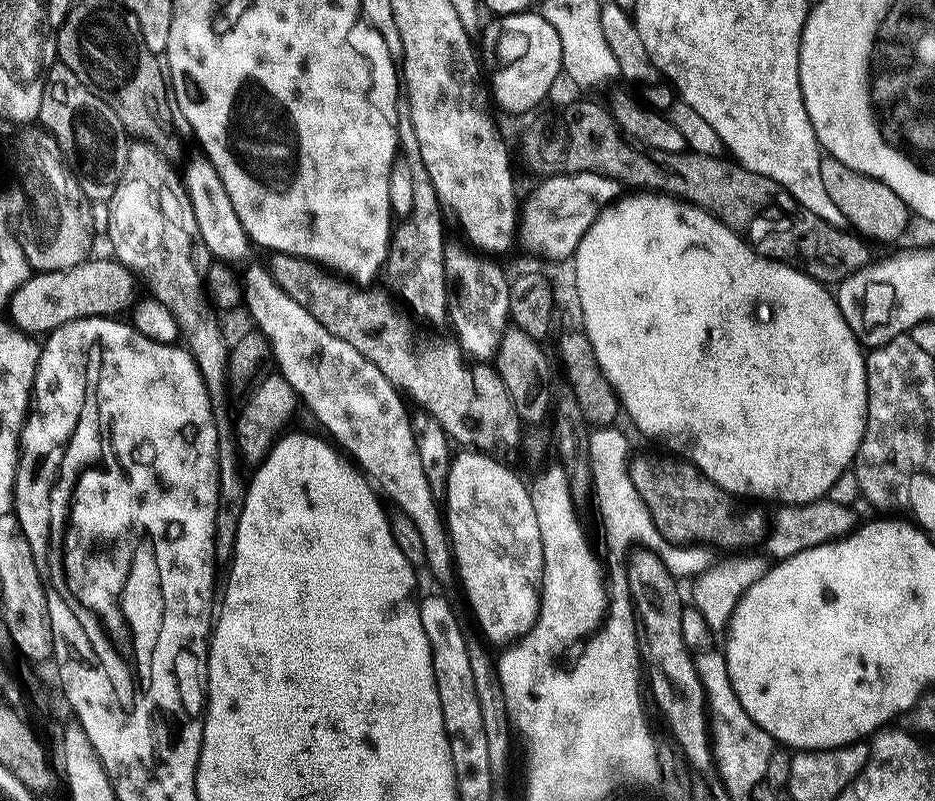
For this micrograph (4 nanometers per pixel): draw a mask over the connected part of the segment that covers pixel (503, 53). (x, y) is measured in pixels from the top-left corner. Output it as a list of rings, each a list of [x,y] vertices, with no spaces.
[[[529,10],[492,18],[488,25],[483,25],[483,36],[482,60],[486,65],[486,80],[495,107],[497,104],[502,111],[512,116],[520,116],[538,107],[547,98],[548,91],[555,86],[556,79],[562,76],[564,63],[558,30],[554,30],[554,26],[550,26],[550,22],[539,11]]]

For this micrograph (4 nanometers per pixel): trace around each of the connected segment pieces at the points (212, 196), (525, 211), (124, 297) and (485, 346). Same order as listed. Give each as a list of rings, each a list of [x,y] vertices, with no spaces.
[[[197,154],[185,166],[184,192],[186,203],[192,209],[199,243],[208,249],[209,257],[220,262],[228,262],[226,260],[238,259],[240,252],[250,248],[248,233],[240,224],[238,214],[230,202],[230,194],[226,194],[226,186],[222,186],[222,178],[218,170],[214,170],[214,166],[203,155]]]
[[[575,172],[574,174],[566,174],[565,176],[546,176],[543,177],[539,181],[540,185],[537,186],[536,189],[533,190],[532,193],[529,194],[529,200],[525,202],[523,201],[522,204],[522,219],[519,221],[518,228],[519,231],[522,233],[524,232],[524,240],[526,243],[529,244],[532,248],[541,248],[544,251],[544,256],[551,258],[555,252],[565,252],[569,258],[575,256],[576,254],[576,247],[578,246],[578,242],[582,238],[582,234],[586,232],[589,225],[591,225],[596,220],[596,213],[600,211],[602,207],[602,199],[600,200],[600,195],[603,194],[604,188],[602,185],[601,177],[595,176],[593,172]]]
[[[89,258],[65,272],[36,272],[29,275],[7,303],[7,319],[25,334],[47,334],[72,320],[85,320],[91,316],[112,318],[120,314],[116,312],[124,307],[125,311],[133,303],[132,291],[138,285],[137,277],[115,258],[96,259]]]
[[[461,243],[445,245],[445,278],[448,280],[447,315],[452,315],[452,328],[455,339],[464,349],[465,357],[476,362],[488,362],[496,355],[500,337],[509,323],[509,281],[496,270],[478,264],[471,251]]]

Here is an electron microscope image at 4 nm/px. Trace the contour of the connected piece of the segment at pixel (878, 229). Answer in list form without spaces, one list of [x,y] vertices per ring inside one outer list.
[[[825,155],[821,159],[820,174],[822,186],[826,186],[826,194],[830,194],[833,209],[844,215],[845,222],[843,221],[843,223],[855,235],[868,242],[881,240],[882,243],[888,244],[891,240],[898,239],[907,230],[910,213],[902,202],[902,198],[898,198],[898,194],[894,194],[894,190],[890,190],[890,186],[886,186],[866,174],[850,170],[850,166],[838,162],[830,155]]]

